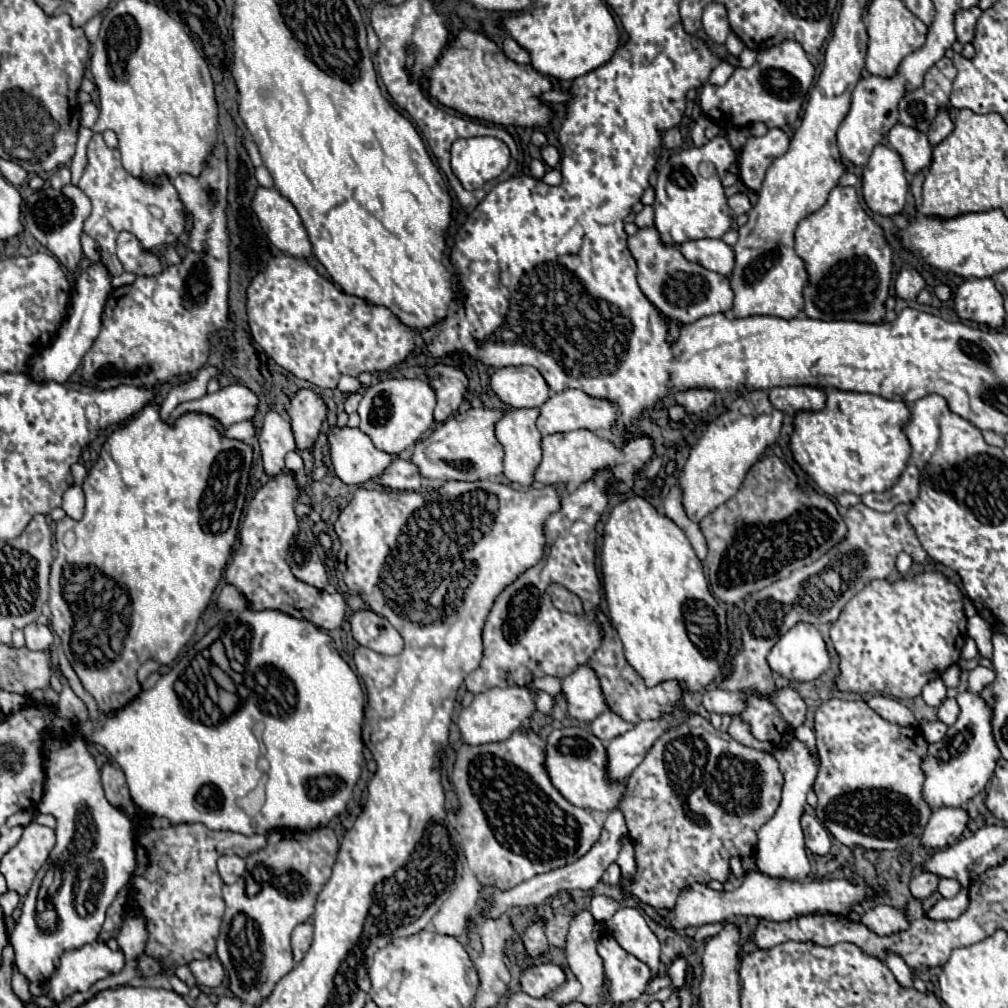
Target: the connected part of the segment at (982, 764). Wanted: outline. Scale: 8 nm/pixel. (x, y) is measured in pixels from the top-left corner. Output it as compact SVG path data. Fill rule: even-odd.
M960 693L956 701L962 709L958 721L948 727L946 737L938 743L928 745L928 753L922 759L922 799L928 807L962 807L966 801L976 797L988 785L994 765L1000 759L998 747L994 745L990 729L990 709L976 693Z

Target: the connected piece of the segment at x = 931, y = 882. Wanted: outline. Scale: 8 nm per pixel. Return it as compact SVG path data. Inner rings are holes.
M920 871L920 873L916 873L916 875L910 877L908 889L910 889L910 893L912 893L914 899L926 899L926 897L930 897L936 891L938 881L940 881L940 877L936 873Z

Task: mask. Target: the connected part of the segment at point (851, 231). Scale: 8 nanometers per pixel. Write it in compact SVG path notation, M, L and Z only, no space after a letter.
M834 187L824 207L798 223L794 241L796 255L804 261L808 273L804 313L810 319L884 323L892 281L892 251L882 229L860 207L854 187Z

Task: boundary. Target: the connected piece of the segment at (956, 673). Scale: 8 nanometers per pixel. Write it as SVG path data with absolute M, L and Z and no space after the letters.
M957 664L952 665L946 670L946 673L942 675L942 681L946 687L958 687L960 685L961 669Z

